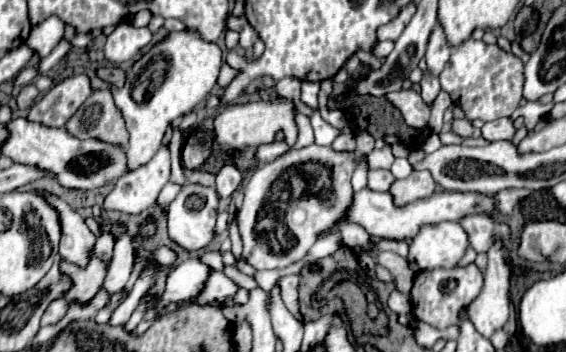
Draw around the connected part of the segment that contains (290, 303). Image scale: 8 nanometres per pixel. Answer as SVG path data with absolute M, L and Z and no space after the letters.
M296 274L282 276L282 278L278 278L278 282L280 282L280 296L282 296L286 308L288 308L296 318L302 320L304 316L302 316L302 312L300 312L300 298L298 298L298 284L300 284L300 280L298 280L298 276L296 276Z

